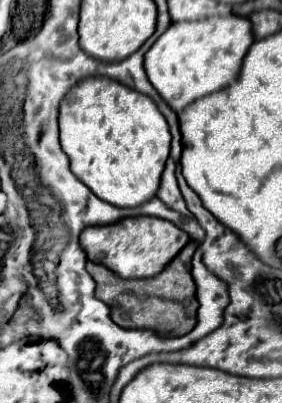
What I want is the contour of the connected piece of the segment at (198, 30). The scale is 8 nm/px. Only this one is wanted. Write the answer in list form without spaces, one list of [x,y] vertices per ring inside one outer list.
[[[228,16],[208,18],[204,22],[172,22],[172,28],[168,28],[146,52],[144,70],[162,100],[180,114],[198,98],[234,84],[240,74],[242,60],[252,44],[254,36],[248,18]]]

